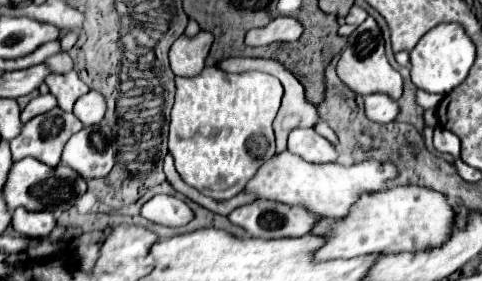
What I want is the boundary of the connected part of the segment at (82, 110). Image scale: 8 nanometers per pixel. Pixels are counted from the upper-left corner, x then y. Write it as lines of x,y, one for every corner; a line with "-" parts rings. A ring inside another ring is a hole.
89,91
87,95
83,95
77,103
75,103
75,109
73,113
81,119
81,123
87,127
87,125
95,125
95,123
101,123
103,117
105,117
105,111
107,111
107,105
105,105
105,97
101,93
95,93
95,91

